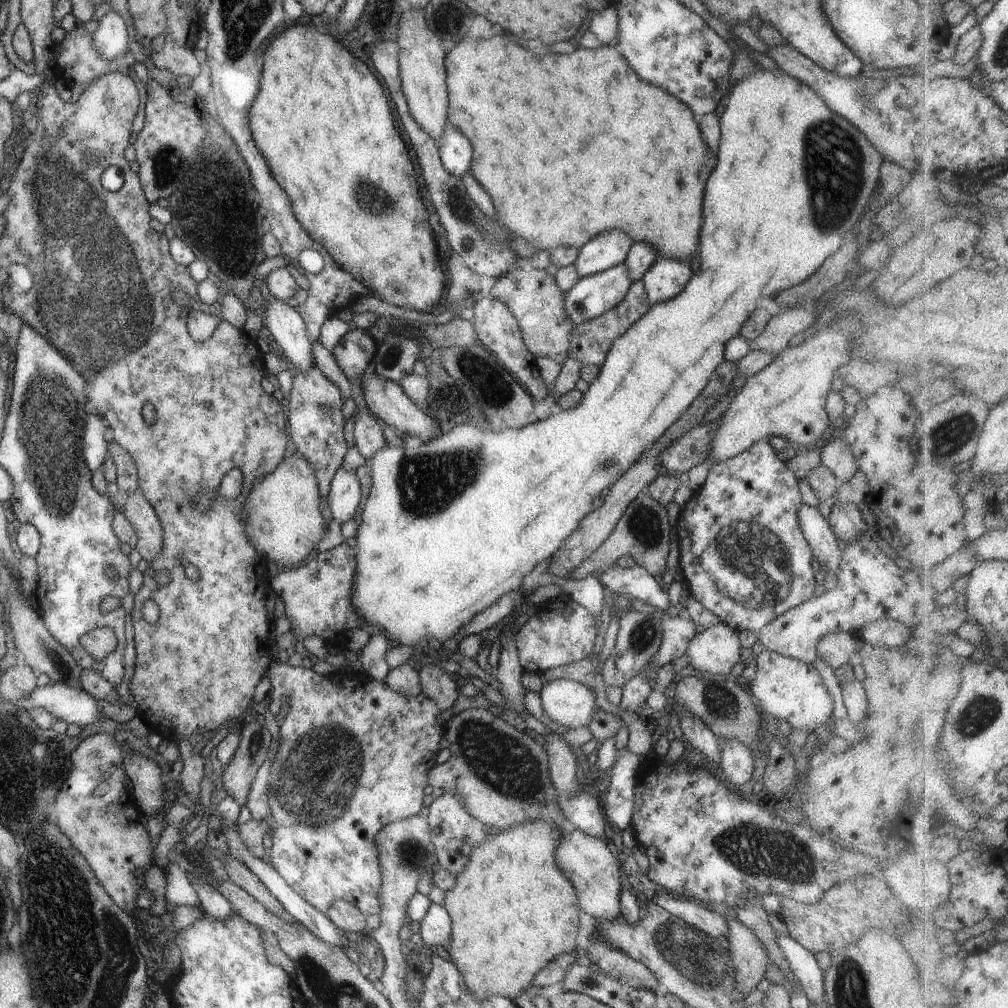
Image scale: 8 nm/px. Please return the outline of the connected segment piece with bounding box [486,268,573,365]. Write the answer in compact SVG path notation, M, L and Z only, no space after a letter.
M513 268L501 275L486 294L491 299L500 300L511 311L515 317L522 339L527 350L536 357L551 358L553 362L562 365L567 359L569 348L569 333L572 329L571 319L564 313L563 297L566 291L561 290L555 282L554 276L548 274L545 269Z

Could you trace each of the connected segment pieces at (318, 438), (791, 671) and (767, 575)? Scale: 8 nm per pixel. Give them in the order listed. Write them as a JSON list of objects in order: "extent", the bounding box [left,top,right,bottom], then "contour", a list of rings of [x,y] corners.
[{"extent":[284,362,348,497],"contour":[[[289,362],[284,363],[284,368],[292,376],[290,396],[284,401],[289,438],[295,450],[313,467],[320,497],[326,496],[333,473],[341,466],[348,448],[343,436],[346,418],[341,414],[344,400],[339,388],[325,378],[315,363],[301,372]]]},{"extent":[744,649,831,733],"contour":[[[767,649],[755,656],[755,662],[755,676],[744,684],[760,711],[777,720],[781,718],[793,729],[805,733],[819,731],[831,719],[831,696],[814,664],[805,664]]]},{"extent":[674,440,815,634],"contour":[[[758,440],[747,448],[747,450],[715,464],[708,471],[702,485],[692,492],[688,500],[679,508],[678,517],[674,523],[675,540],[678,542],[679,547],[677,568],[682,570],[683,580],[687,580],[689,595],[693,596],[703,608],[709,610],[711,614],[715,614],[717,618],[720,618],[721,622],[736,632],[750,630],[754,634],[757,634],[762,626],[771,622],[777,615],[809,600],[812,597],[813,590],[815,590],[814,573],[811,570],[812,552],[807,541],[803,538],[796,517],[797,509],[802,505],[801,494],[797,489],[797,480],[798,478],[787,468],[785,462],[777,458],[776,450],[769,445],[768,441]]]}]

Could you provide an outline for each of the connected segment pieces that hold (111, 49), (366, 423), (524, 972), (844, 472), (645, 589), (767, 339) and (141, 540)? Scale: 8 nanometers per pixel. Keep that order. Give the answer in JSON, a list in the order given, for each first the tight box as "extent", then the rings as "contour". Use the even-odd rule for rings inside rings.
[{"extent":[92,10,127,59],"contour":[[[110,10],[98,20],[98,27],[92,34],[92,45],[106,59],[116,57],[127,50],[125,24],[117,11]]]},{"extent":[353,410,387,460],"contour":[[[354,410],[354,413],[356,413],[353,429],[354,444],[359,454],[367,460],[372,454],[375,454],[387,444],[385,439],[383,439],[381,428],[367,412],[363,412],[363,410],[356,412]]]},{"extent":[442,820,580,1001],"contour":[[[539,820],[523,821],[504,831],[500,831],[499,834],[490,836],[485,841],[478,843],[471,850],[466,866],[459,874],[456,874],[454,885],[448,891],[445,891],[442,907],[449,915],[451,930],[450,939],[443,948],[448,952],[449,960],[459,971],[464,987],[476,1001],[482,1001],[493,995],[513,1000],[531,985],[533,975],[539,972],[551,959],[561,953],[578,952],[575,936],[577,936],[577,916],[579,916],[580,906],[578,905],[576,890],[567,878],[563,876],[554,861],[554,850],[562,834],[561,828],[553,828],[550,824]]]},{"extent":[820,437,858,481],"contour":[[[842,437],[828,440],[820,450],[820,463],[843,481],[850,479],[858,466],[851,454],[851,447]]]},{"extent":[599,564,668,612],"contour":[[[615,564],[607,567],[599,576],[604,596],[611,594],[636,598],[657,608],[660,612],[668,608],[667,593],[653,580],[643,567],[637,564],[623,568]]]},{"extent":[751,308,815,354],"contour":[[[793,308],[779,316],[769,318],[761,334],[751,341],[751,348],[763,349],[777,354],[787,346],[787,341],[793,334],[804,331],[815,322],[815,314],[805,308]]]},{"extent":[123,491,162,564],"contour":[[[133,491],[125,498],[123,514],[135,531],[135,550],[149,564],[162,549],[162,530],[156,512],[141,492]]]}]

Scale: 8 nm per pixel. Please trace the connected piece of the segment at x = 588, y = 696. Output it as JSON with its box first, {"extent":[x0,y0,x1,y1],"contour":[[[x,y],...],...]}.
{"extent":[538,679,595,729],"contour":[[[554,679],[544,682],[538,694],[544,715],[558,725],[567,726],[569,729],[587,726],[593,716],[595,693],[582,683],[569,679]]]}

